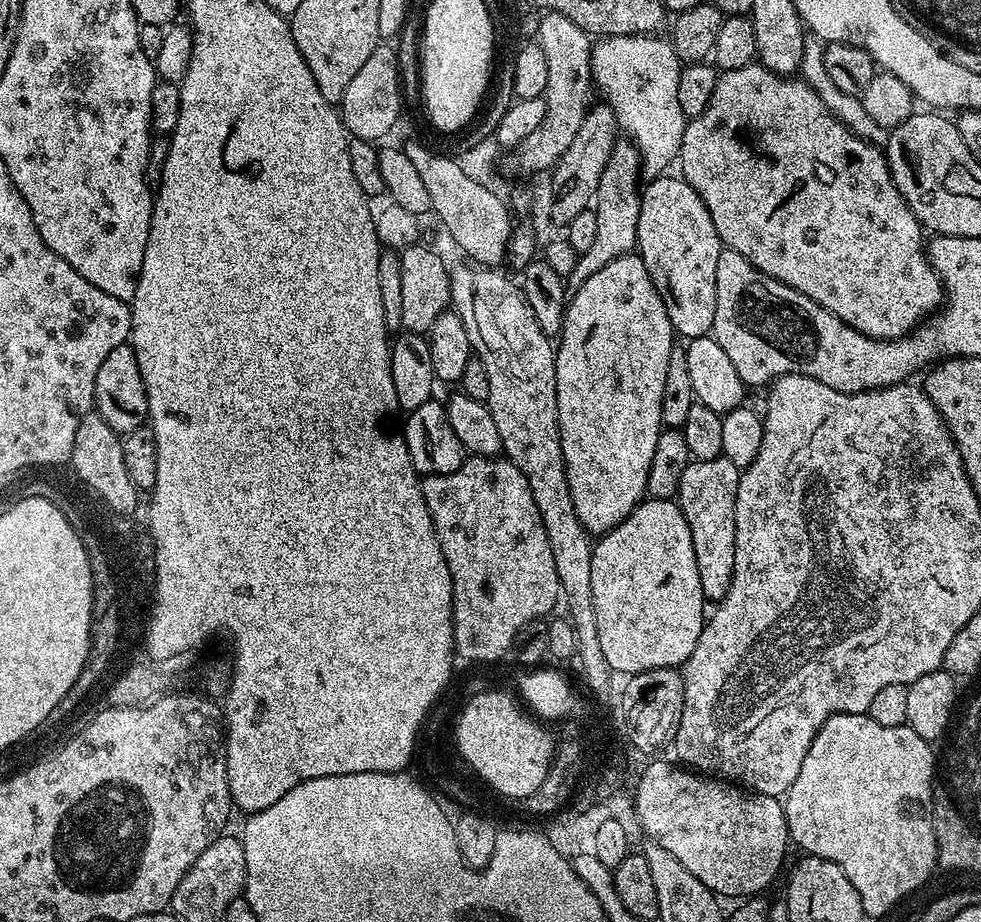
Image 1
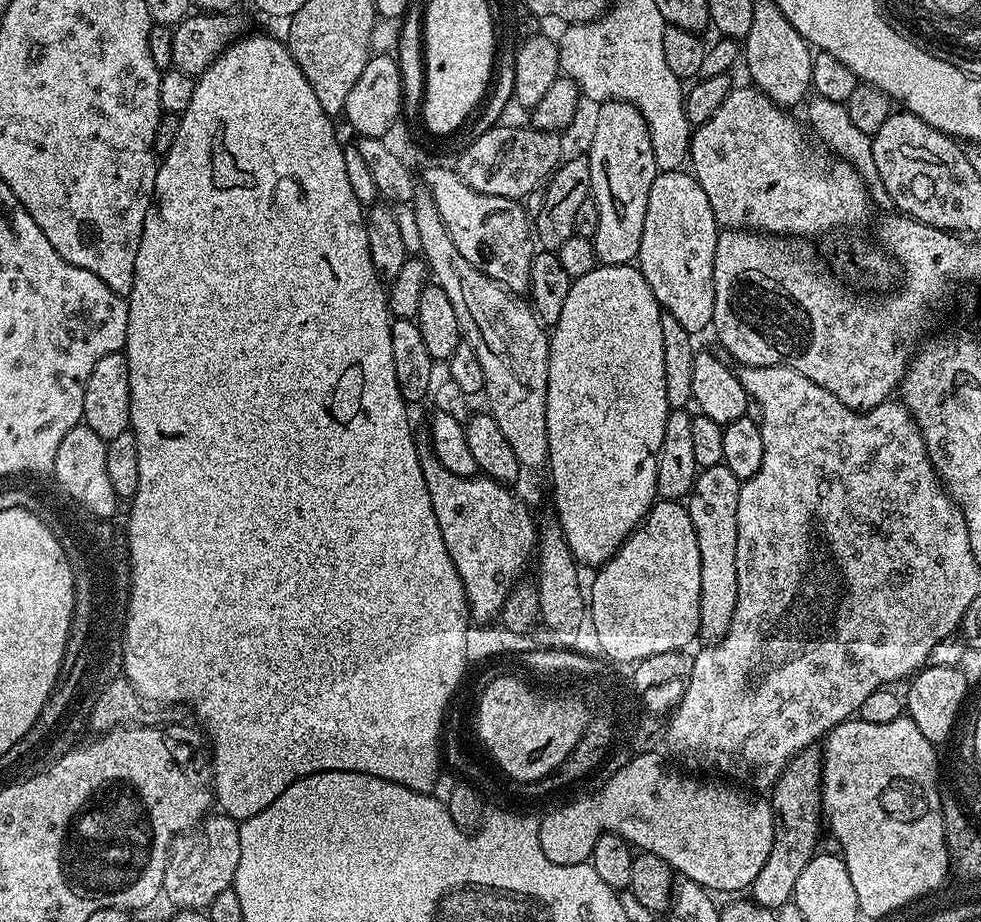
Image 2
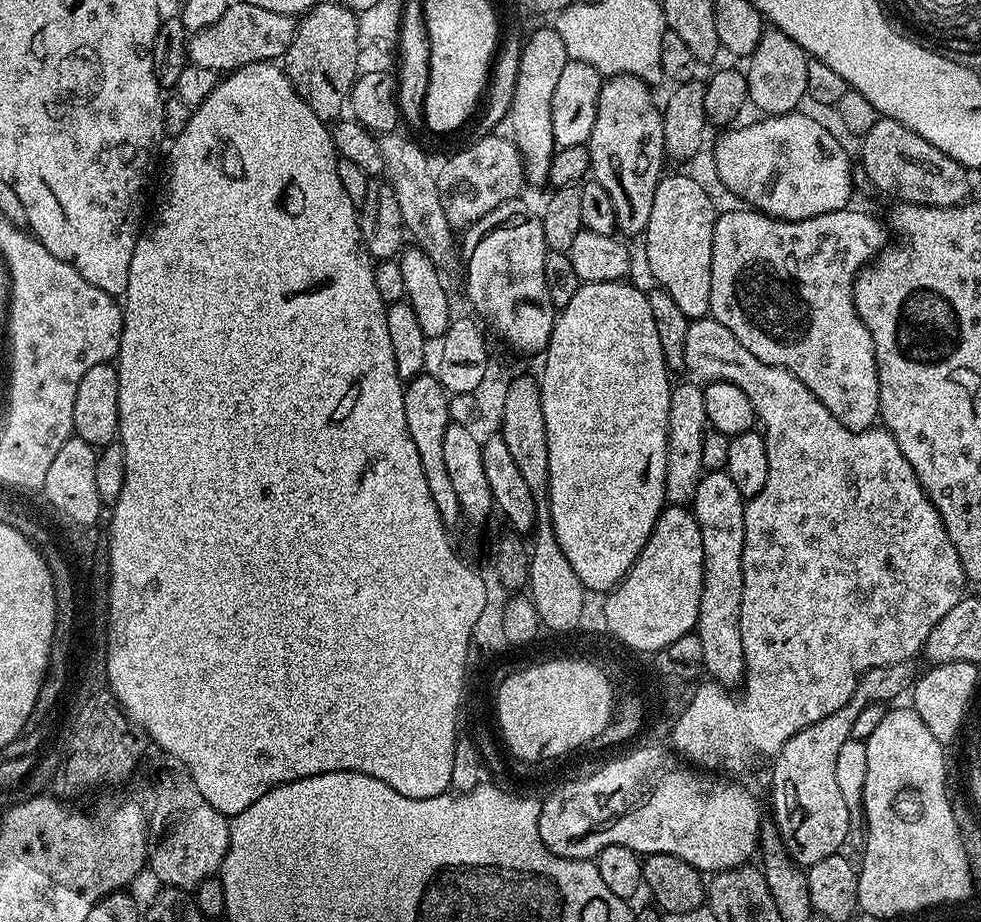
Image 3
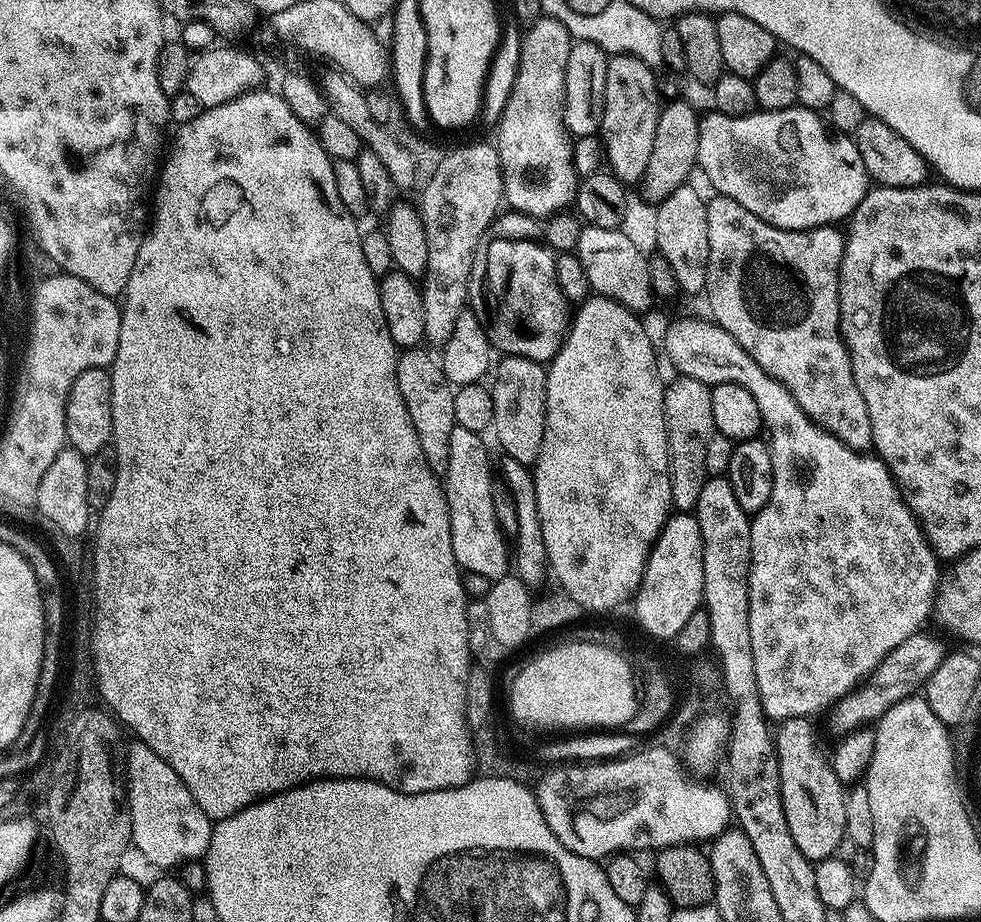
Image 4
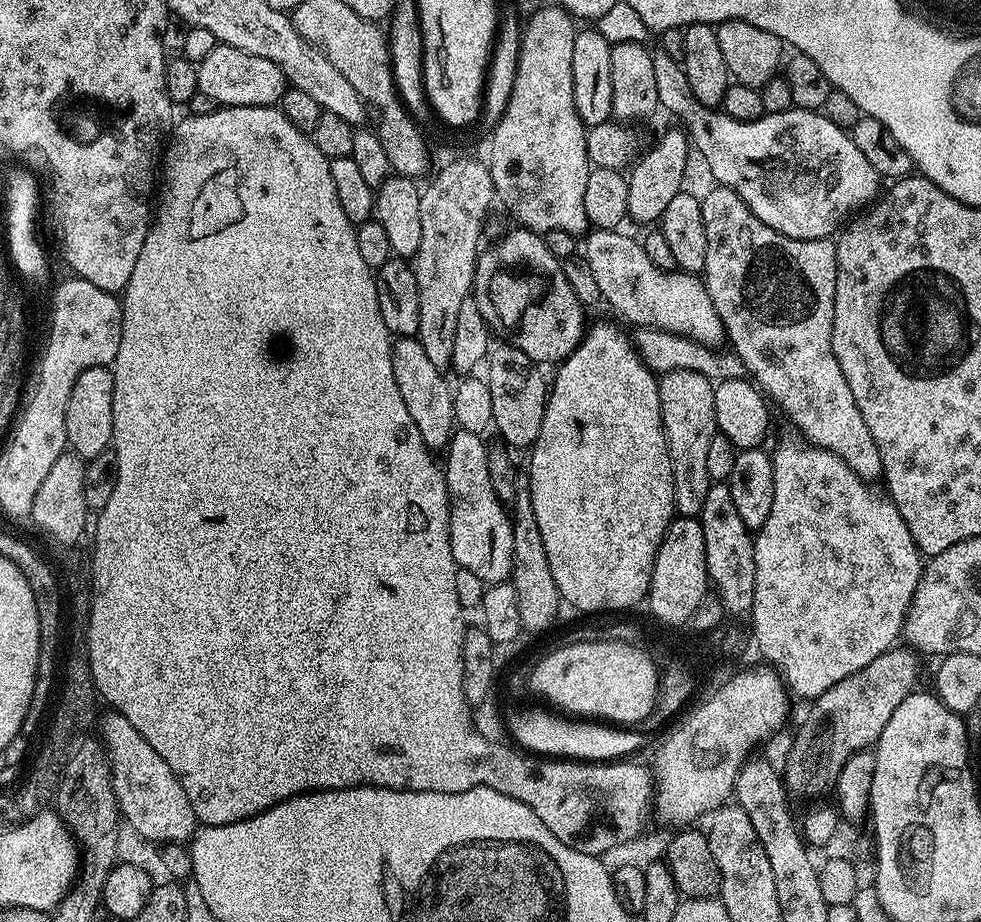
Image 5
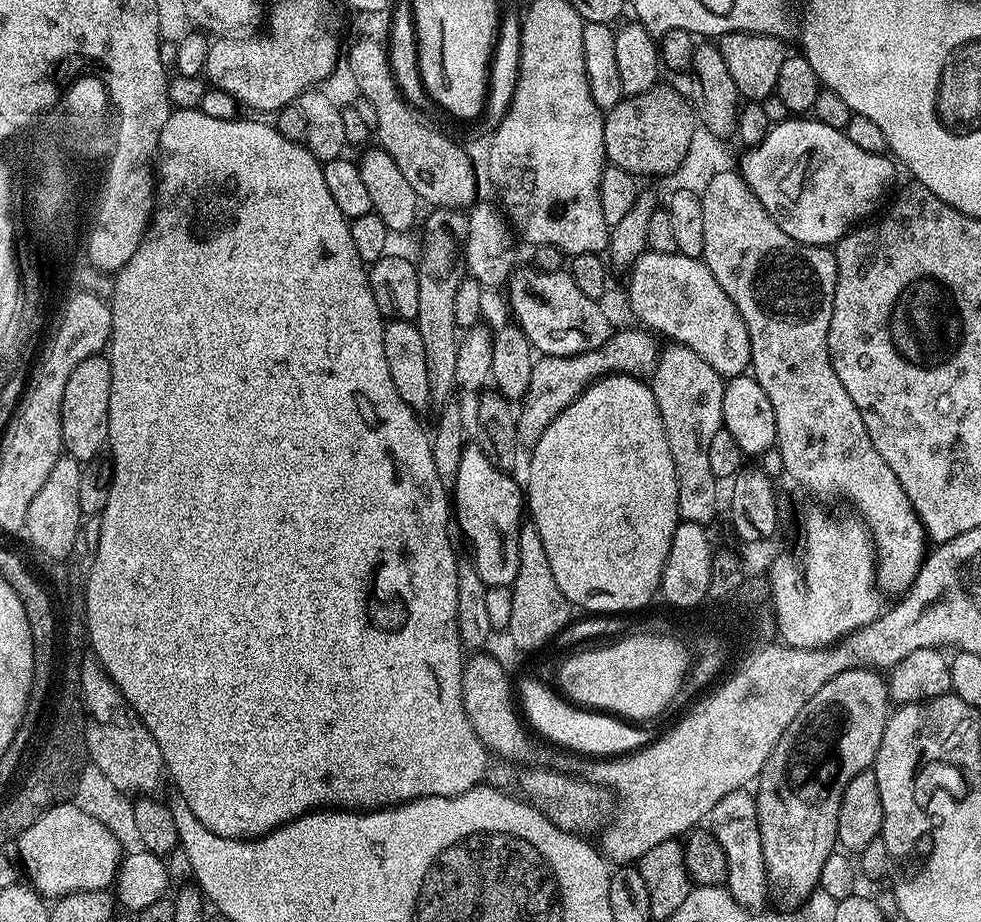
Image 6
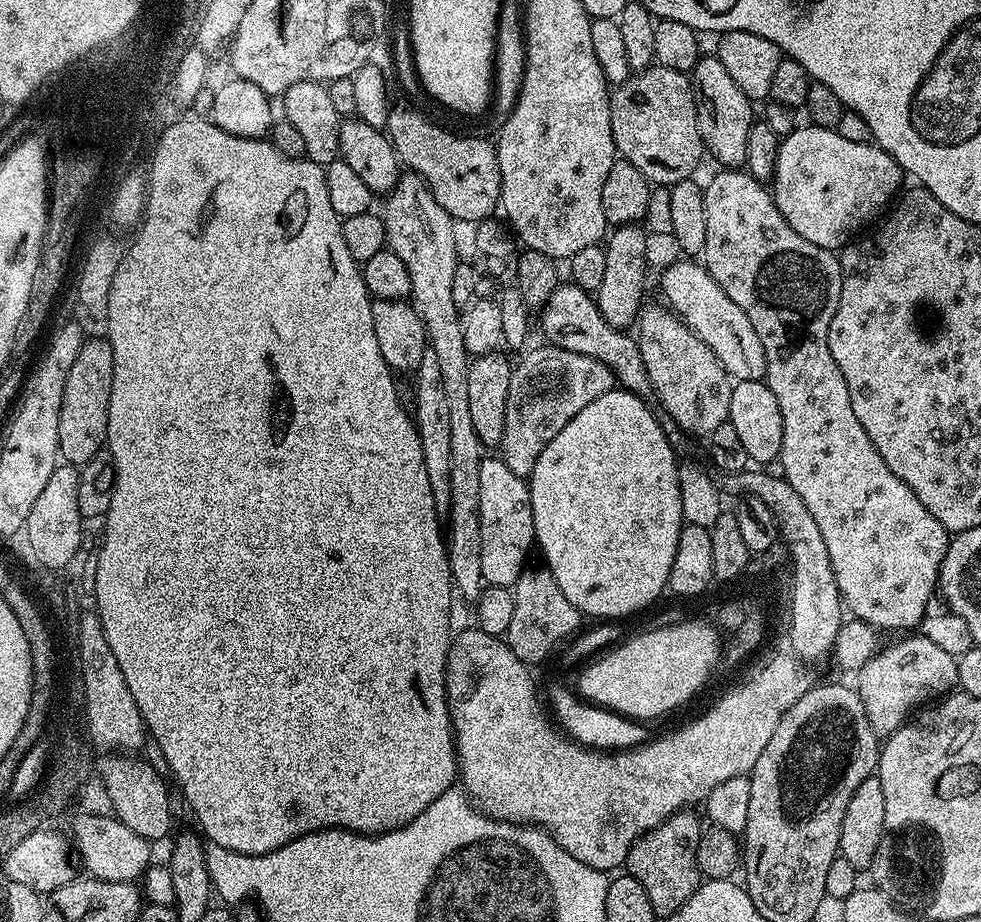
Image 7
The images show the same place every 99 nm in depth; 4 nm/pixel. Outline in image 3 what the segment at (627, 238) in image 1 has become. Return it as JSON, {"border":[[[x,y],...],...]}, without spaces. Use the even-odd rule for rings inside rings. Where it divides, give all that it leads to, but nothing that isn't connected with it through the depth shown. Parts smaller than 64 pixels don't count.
{"border":[[[637,76],[607,77],[600,86],[598,114],[587,143],[591,179],[597,180],[610,194],[617,231],[625,237],[643,233],[649,222],[657,182],[666,172],[662,108],[658,102],[656,105],[652,91]]]}

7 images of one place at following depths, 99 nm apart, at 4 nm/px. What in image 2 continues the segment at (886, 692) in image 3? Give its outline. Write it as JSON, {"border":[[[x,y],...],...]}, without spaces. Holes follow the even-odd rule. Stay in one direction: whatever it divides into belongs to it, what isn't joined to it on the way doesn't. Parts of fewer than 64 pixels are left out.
{"border":[[[815,747],[808,748],[804,752],[799,752],[788,763],[784,773],[776,779],[770,789],[770,803],[772,813],[776,816],[776,829],[774,846],[770,846],[770,858],[766,858],[766,866],[758,870],[758,878],[754,885],[754,892],[761,896],[757,896],[761,901],[787,901],[794,890],[794,882],[798,882],[798,874],[806,870],[806,862],[810,862],[821,847],[819,846],[820,828],[822,832],[821,771],[821,753]]]}

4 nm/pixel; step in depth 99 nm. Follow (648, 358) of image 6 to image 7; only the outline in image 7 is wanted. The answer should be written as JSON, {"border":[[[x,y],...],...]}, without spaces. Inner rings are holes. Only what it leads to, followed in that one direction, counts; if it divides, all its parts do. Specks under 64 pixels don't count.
{"border":[[[543,347],[525,351],[525,356],[515,361],[506,397],[505,432],[498,445],[499,451],[504,451],[501,453],[506,466],[525,478],[531,477],[534,462],[538,462],[538,454],[546,450],[550,438],[554,438],[582,406],[590,406],[590,402],[618,384],[612,368],[598,358],[574,354],[565,348]]]}

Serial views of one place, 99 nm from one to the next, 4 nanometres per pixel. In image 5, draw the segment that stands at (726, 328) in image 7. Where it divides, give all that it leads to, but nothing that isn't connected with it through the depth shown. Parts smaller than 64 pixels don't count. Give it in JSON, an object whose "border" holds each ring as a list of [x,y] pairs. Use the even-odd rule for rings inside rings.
{"border":[[[592,230],[582,240],[582,255],[593,271],[594,279],[598,281],[601,301],[605,305],[608,303],[618,315],[625,316],[632,326],[660,328],[664,332],[689,336],[691,340],[696,340],[708,348],[720,348],[726,340],[724,323],[718,316],[718,310],[714,308],[714,302],[706,290],[703,279],[699,275],[679,270],[663,272],[661,268],[654,266],[654,262],[650,262],[639,239],[631,240],[622,233],[620,230]]]}

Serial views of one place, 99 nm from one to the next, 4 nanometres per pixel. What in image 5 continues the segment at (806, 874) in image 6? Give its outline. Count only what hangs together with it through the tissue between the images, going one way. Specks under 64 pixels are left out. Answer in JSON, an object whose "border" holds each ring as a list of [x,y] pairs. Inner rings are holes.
{"border":[[[893,646],[887,652],[883,652],[870,666],[866,666],[861,672],[856,672],[850,678],[830,686],[826,694],[817,696],[808,717],[800,724],[796,737],[792,740],[792,749],[782,764],[782,783],[793,797],[804,796],[807,792],[828,792],[835,789],[838,782],[838,774],[842,774],[842,766],[846,764],[846,758],[850,758],[856,752],[871,749],[876,740],[886,730],[886,722],[890,722],[890,714],[902,706],[902,702],[917,687],[916,679],[920,676],[920,660],[913,649],[907,646]]]}

